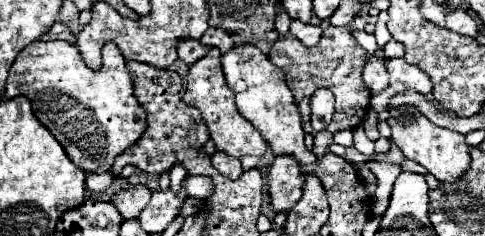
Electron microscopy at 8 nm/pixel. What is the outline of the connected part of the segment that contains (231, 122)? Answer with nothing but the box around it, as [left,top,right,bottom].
[183,48,267,158]

